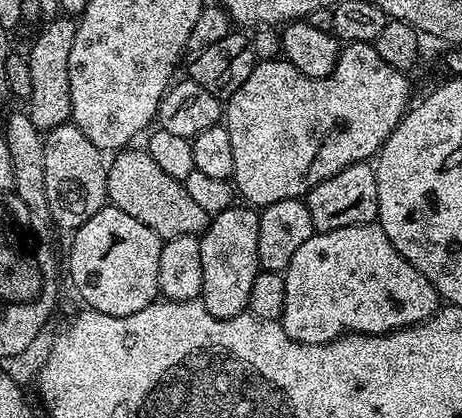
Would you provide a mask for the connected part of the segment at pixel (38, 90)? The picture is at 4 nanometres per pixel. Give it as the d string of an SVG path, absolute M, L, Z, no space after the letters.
M52 18L47 21L45 28L36 36L32 49L26 52L30 66L30 79L33 87L30 98L26 101L26 111L30 122L46 134L51 128L71 121L72 107L70 106L70 46L74 46L74 34L77 21L72 18Z

